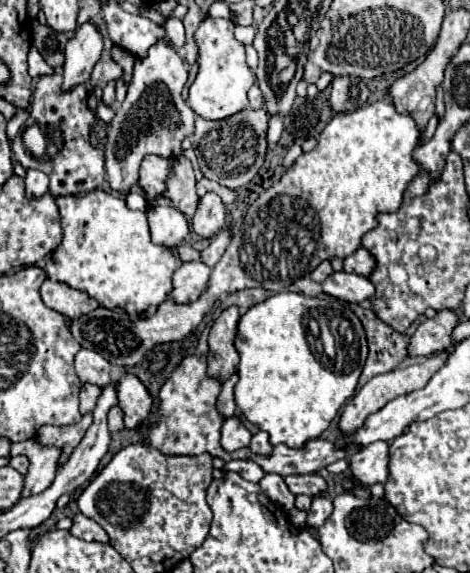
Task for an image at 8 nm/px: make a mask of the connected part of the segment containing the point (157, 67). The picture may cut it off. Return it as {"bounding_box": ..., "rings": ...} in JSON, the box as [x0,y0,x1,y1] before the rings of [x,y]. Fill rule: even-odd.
{"bounding_box":[105,41,197,195],"rings":[[[159,41],[149,49],[145,59],[135,61],[133,81],[129,84],[125,101],[119,105],[113,121],[109,123],[105,141],[105,171],[113,191],[127,195],[131,187],[137,187],[139,163],[147,155],[163,155],[163,159],[173,159],[181,153],[181,143],[193,133],[193,123],[197,117],[181,97],[185,83],[187,67],[173,45]]]}

